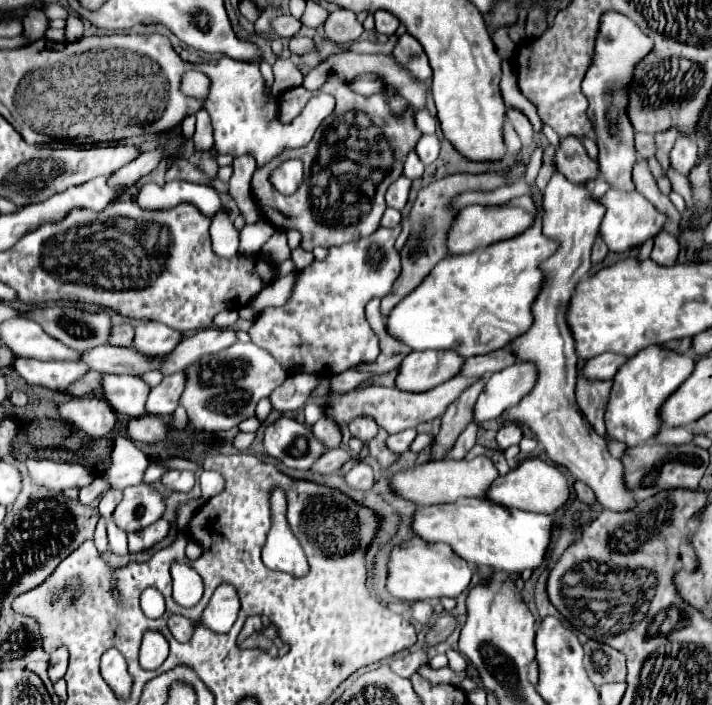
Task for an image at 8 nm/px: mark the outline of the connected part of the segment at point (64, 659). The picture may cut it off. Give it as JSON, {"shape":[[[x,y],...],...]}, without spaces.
{"shape":[[[60,645],[60,649],[54,649],[52,651],[52,657],[50,657],[50,669],[48,669],[50,679],[52,681],[58,681],[60,677],[64,677],[66,667],[68,667],[68,649],[64,649]]]}

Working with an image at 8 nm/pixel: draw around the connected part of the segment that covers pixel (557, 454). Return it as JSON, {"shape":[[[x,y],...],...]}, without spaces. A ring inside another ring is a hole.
{"shape":[[[554,173],[544,191],[544,221],[542,233],[558,243],[554,255],[550,255],[542,265],[544,285],[532,305],[534,325],[528,333],[512,341],[518,361],[530,361],[536,365],[536,385],[524,399],[508,409],[508,415],[502,415],[504,421],[514,421],[528,427],[534,437],[544,445],[548,457],[562,465],[576,479],[584,481],[596,493],[600,505],[610,511],[626,511],[632,507],[632,497],[622,481],[622,463],[614,459],[608,451],[606,439],[596,435],[580,413],[574,387],[578,377],[578,357],[574,351],[574,341],[566,323],[566,307],[574,287],[590,271],[590,249],[596,239],[596,229],[604,217],[604,207],[590,199],[586,185],[574,185],[562,173]]]}

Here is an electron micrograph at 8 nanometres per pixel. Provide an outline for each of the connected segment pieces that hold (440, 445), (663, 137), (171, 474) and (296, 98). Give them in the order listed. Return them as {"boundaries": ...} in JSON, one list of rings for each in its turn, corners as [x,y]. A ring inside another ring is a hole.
{"boundaries":[[[[486,377],[474,381],[442,415],[442,427],[434,443],[434,459],[444,459],[444,453],[454,445],[460,431],[472,421],[472,407],[480,391],[484,389],[484,383],[486,383]]],[[[674,129],[674,131],[668,131],[668,133],[656,135],[656,159],[660,161],[664,175],[668,173],[668,165],[670,165],[670,163],[668,163],[668,153],[670,153],[670,149],[674,147],[676,137],[678,137],[676,129]]],[[[168,469],[160,477],[160,481],[172,491],[184,491],[186,493],[194,487],[194,473],[192,471],[172,471],[172,469]]],[[[294,87],[294,89],[284,91],[284,101],[282,101],[282,95],[278,97],[280,121],[282,123],[290,123],[304,109],[304,105],[308,103],[310,97],[312,97],[312,93],[306,91],[304,87]]]]}

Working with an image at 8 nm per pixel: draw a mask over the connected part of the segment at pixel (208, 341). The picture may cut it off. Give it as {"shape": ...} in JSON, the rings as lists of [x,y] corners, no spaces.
{"shape":[[[208,327],[204,331],[184,335],[180,343],[164,357],[160,363],[160,373],[176,373],[176,369],[186,369],[194,361],[198,361],[202,355],[222,351],[230,347],[236,341],[234,329],[218,329],[218,327]]]}

